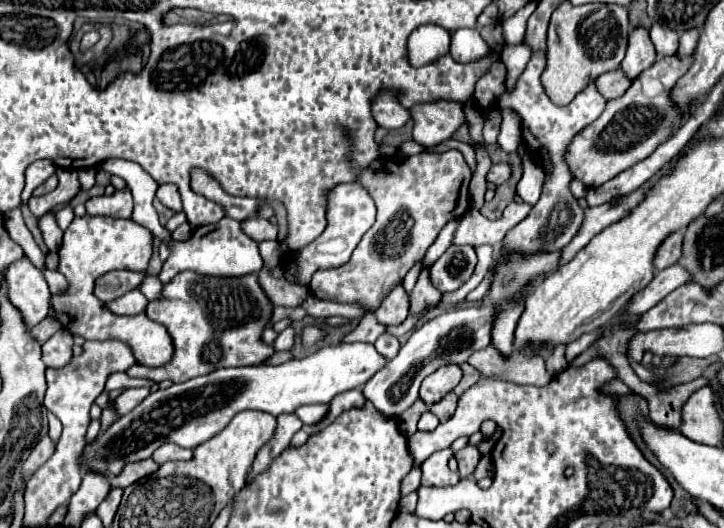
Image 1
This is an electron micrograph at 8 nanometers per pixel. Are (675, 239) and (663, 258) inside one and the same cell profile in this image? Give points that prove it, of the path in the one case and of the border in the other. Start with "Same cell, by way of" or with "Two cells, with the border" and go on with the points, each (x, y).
Same cell, by way of (664, 248)

